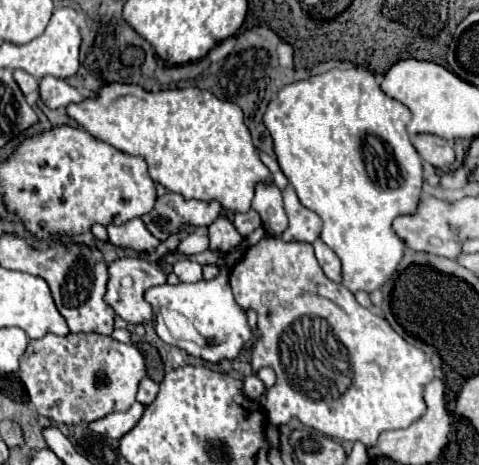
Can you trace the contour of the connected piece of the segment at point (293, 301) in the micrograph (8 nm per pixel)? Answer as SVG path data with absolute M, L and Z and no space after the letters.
M286 186L282 194L290 222L282 240L260 240L264 230L258 228L244 238L252 248L248 248L242 262L234 265L240 258L236 248L224 258L228 268L233 266L229 283L236 302L244 310L254 308L258 314L258 342L252 350L252 370L258 372L268 366L278 378L276 386L268 388L264 408L276 428L288 424L294 416L304 426L326 436L350 442L358 440L366 448L372 448L382 432L406 428L424 414L424 386L434 374L442 372L443 361L435 347L404 331L389 304L383 307L385 318L376 316L360 306L348 288L324 276L314 258L312 244L308 244L320 236L320 216L300 204L292 186Z

